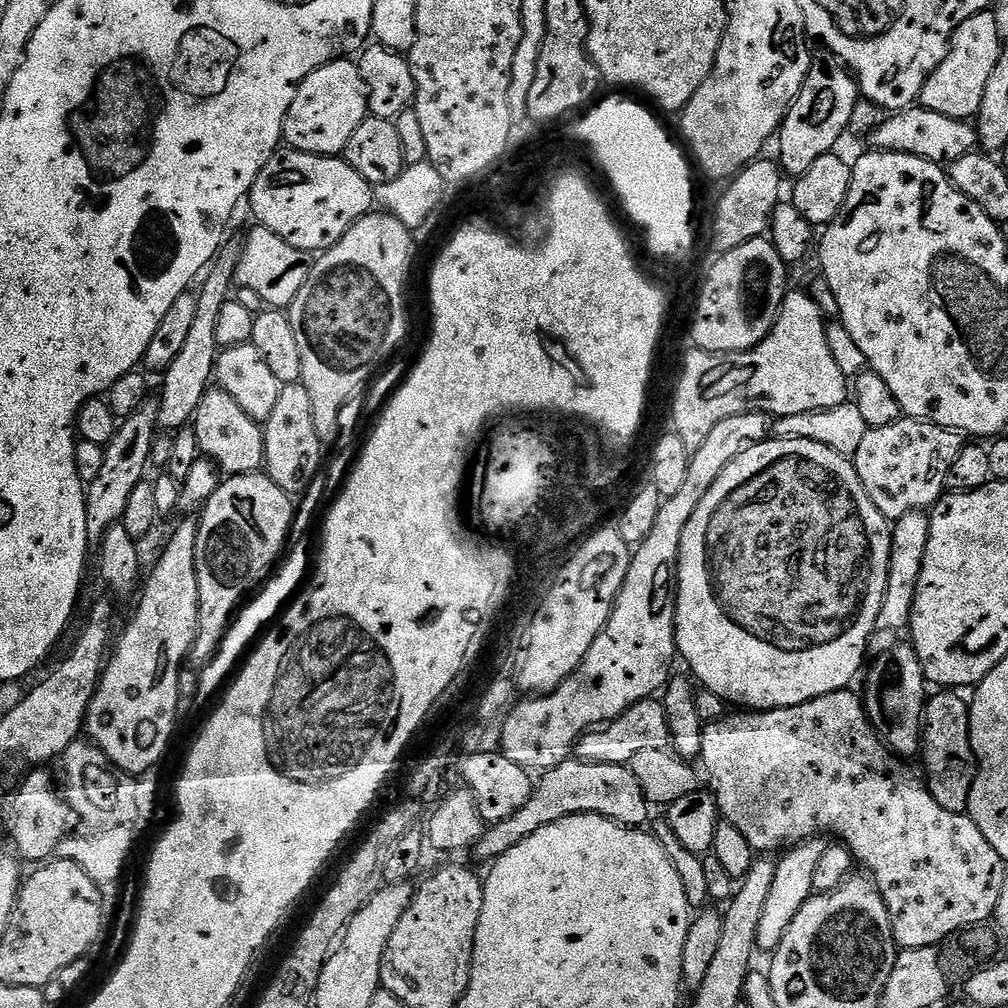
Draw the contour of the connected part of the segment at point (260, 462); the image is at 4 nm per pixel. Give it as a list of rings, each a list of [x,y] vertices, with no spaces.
[[[218,386],[209,387],[198,402],[194,427],[201,453],[216,465],[225,477],[259,472],[264,468],[264,429]]]

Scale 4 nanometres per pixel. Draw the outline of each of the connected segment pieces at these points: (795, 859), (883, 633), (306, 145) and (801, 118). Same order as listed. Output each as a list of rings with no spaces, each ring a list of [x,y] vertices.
[[[823,835],[813,836],[810,840],[792,845],[776,860],[774,882],[763,906],[762,918],[758,921],[757,949],[775,950],[782,942],[794,914],[798,914],[798,910],[802,910],[802,906],[814,894],[814,870],[822,859],[822,854],[826,854],[828,845],[829,841]]]
[[[911,512],[891,525],[892,549],[890,550],[890,570],[886,578],[886,594],[882,594],[882,610],[878,610],[876,631],[868,640],[869,649],[891,649],[897,643],[899,632],[908,626],[908,619],[914,606],[914,594],[918,578],[922,574],[922,558],[926,558],[926,542],[930,542],[929,513]]]
[[[337,58],[314,70],[298,86],[294,102],[284,119],[283,143],[298,152],[339,157],[354,130],[358,130],[369,115],[368,91],[366,82],[362,82],[359,63]]]
[[[835,54],[823,55],[813,59],[798,98],[780,123],[778,163],[792,178],[806,174],[806,170],[810,170],[818,158],[829,155],[835,149],[832,147],[846,136],[850,114],[854,114],[856,101],[861,99],[860,85],[856,83],[855,76],[841,64],[840,57]]]

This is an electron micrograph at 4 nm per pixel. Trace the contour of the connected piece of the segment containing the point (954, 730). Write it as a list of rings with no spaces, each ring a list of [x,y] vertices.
[[[940,690],[925,703],[922,757],[928,771],[927,786],[942,810],[967,813],[972,784],[976,780],[976,755],[970,738],[969,701],[952,690]]]

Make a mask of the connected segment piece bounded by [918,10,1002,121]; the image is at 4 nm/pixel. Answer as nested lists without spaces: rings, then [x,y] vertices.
[[[995,11],[979,12],[974,18],[966,18],[958,30],[954,30],[946,58],[942,66],[930,74],[926,86],[922,86],[919,107],[934,110],[934,114],[946,114],[946,118],[971,121],[980,115],[982,98],[986,94],[986,82],[994,66],[998,66],[998,54],[1002,47],[1000,24]]]

